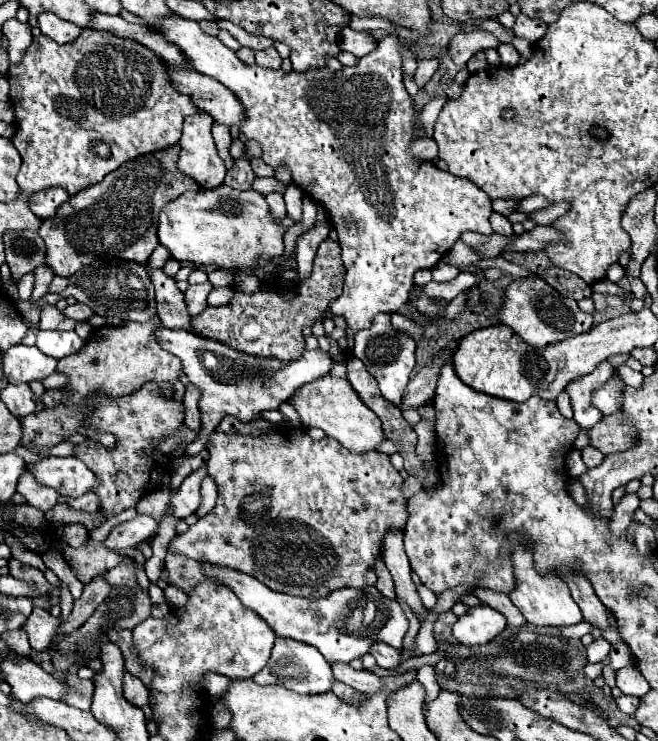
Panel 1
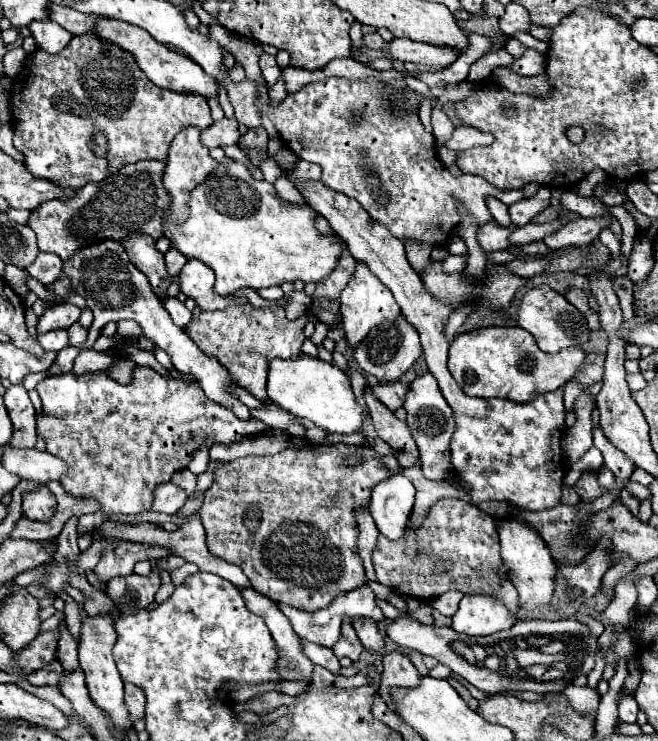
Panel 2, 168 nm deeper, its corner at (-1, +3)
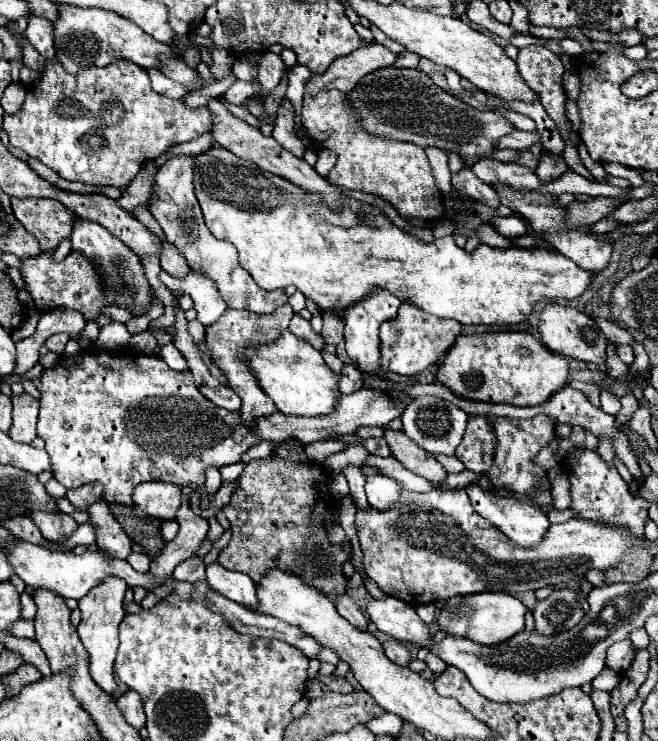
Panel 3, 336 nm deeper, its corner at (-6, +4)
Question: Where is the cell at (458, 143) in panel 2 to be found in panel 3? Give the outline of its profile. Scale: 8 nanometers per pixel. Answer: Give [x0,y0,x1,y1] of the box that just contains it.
[498,129,540,149]

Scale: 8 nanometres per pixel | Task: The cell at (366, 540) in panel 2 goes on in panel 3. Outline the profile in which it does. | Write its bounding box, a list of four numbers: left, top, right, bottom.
[342,465,368,509]

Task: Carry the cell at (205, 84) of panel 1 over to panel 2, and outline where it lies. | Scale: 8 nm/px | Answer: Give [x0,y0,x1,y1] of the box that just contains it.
[93,18,219,98]

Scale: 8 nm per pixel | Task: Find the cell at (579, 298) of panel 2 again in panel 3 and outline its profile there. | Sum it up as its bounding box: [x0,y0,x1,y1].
[596,317,636,347]

